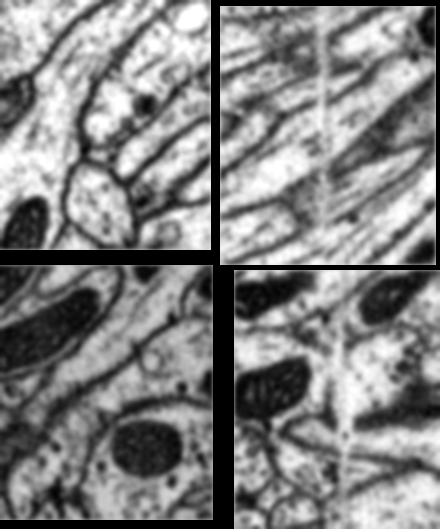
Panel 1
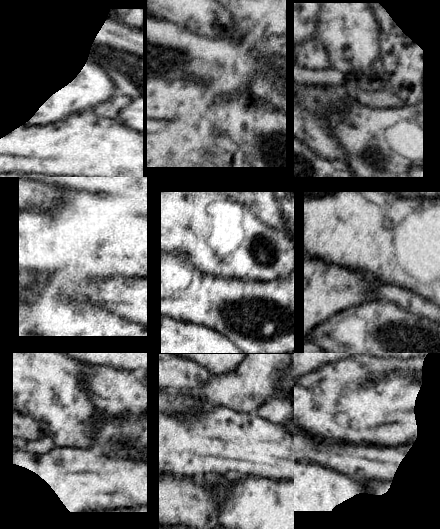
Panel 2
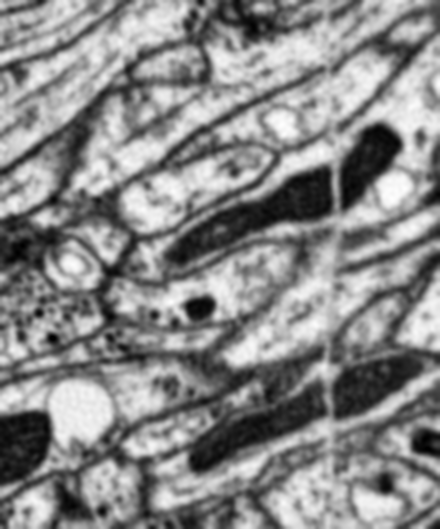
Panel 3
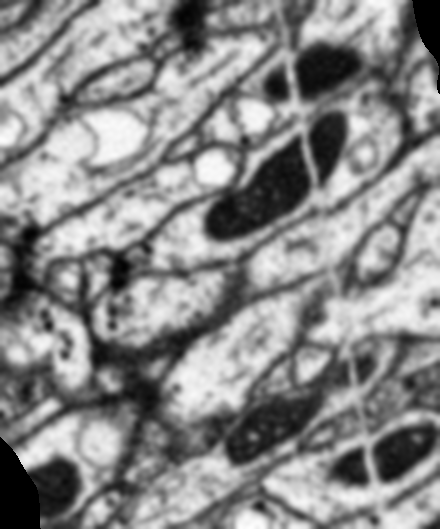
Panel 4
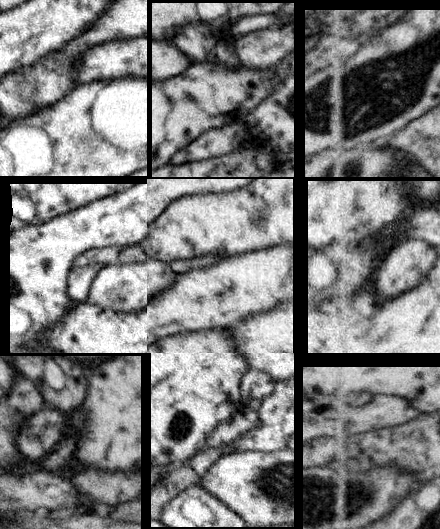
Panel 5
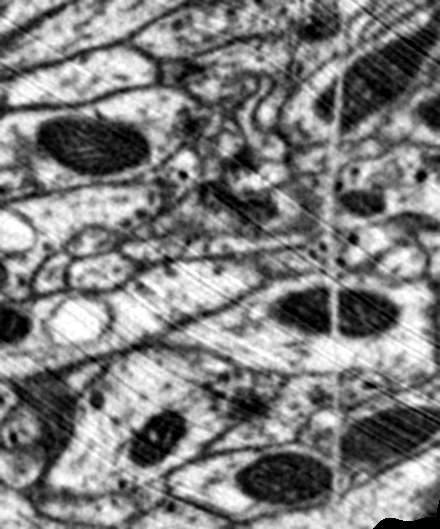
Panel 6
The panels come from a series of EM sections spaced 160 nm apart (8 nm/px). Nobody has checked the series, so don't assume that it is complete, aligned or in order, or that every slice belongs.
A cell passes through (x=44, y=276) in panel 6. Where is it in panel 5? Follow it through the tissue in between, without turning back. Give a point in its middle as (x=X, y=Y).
(x=80, y=277)

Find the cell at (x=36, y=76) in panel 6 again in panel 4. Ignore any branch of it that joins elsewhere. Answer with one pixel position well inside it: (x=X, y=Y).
(x=121, y=82)

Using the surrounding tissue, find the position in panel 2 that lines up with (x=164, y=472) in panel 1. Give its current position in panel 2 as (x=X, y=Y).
(x=383, y=128)

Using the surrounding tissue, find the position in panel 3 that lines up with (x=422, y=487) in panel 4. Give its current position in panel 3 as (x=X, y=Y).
(x=376, y=527)

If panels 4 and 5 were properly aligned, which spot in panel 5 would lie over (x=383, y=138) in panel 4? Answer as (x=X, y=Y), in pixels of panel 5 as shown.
(x=415, y=171)

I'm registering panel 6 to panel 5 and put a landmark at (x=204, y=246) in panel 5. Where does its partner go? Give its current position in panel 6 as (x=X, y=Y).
(x=210, y=245)

